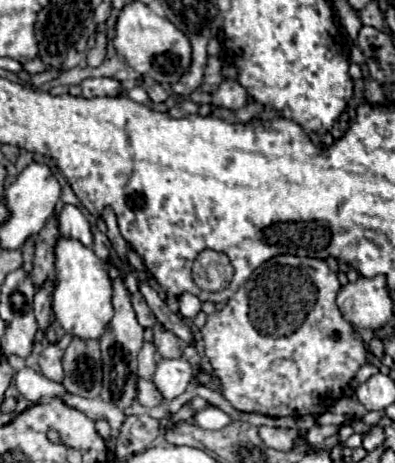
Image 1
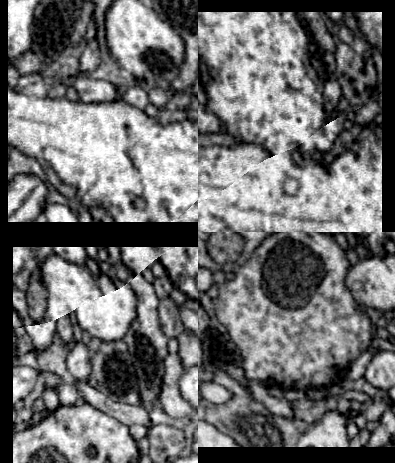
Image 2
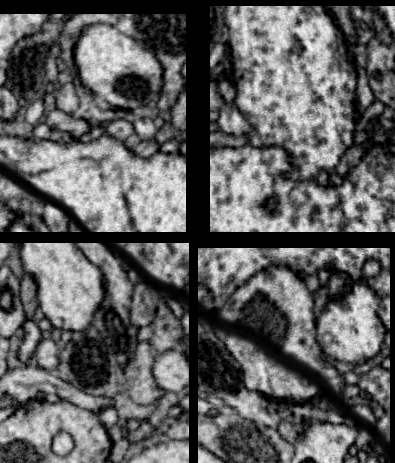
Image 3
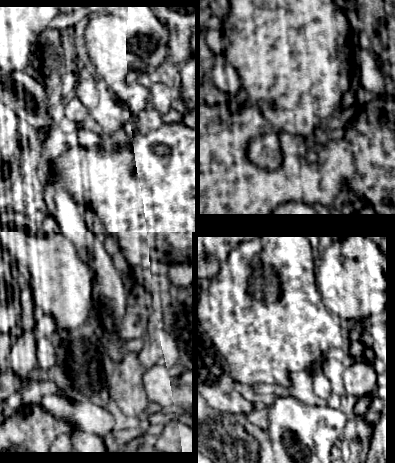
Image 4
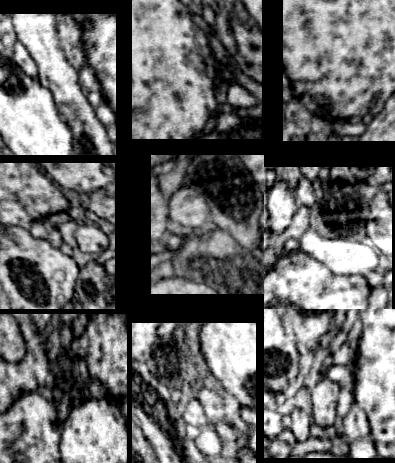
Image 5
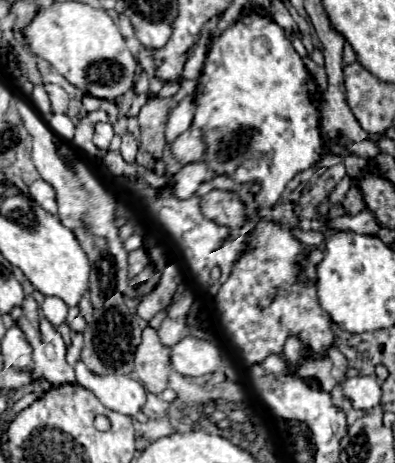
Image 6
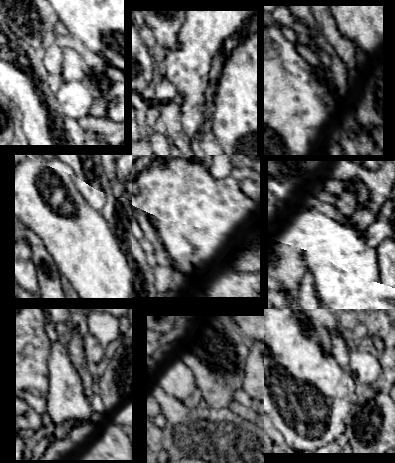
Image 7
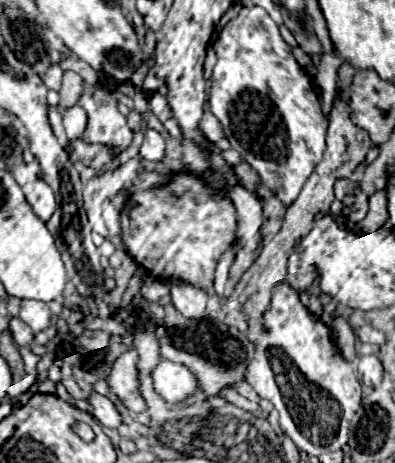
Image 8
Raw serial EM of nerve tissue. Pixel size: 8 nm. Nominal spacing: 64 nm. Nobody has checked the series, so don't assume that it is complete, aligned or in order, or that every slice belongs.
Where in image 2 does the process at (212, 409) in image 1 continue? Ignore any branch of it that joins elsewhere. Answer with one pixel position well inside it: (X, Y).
(210, 390)

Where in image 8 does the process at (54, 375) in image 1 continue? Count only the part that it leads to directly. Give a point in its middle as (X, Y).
(23, 335)

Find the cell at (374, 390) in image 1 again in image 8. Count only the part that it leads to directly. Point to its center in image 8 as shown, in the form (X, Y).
(370, 371)

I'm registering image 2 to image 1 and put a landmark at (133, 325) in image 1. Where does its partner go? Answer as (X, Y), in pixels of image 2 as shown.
(161, 333)

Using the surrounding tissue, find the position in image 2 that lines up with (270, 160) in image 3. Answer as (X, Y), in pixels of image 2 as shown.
(238, 163)

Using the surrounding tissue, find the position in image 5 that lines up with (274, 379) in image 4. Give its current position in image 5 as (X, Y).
(8, 238)

